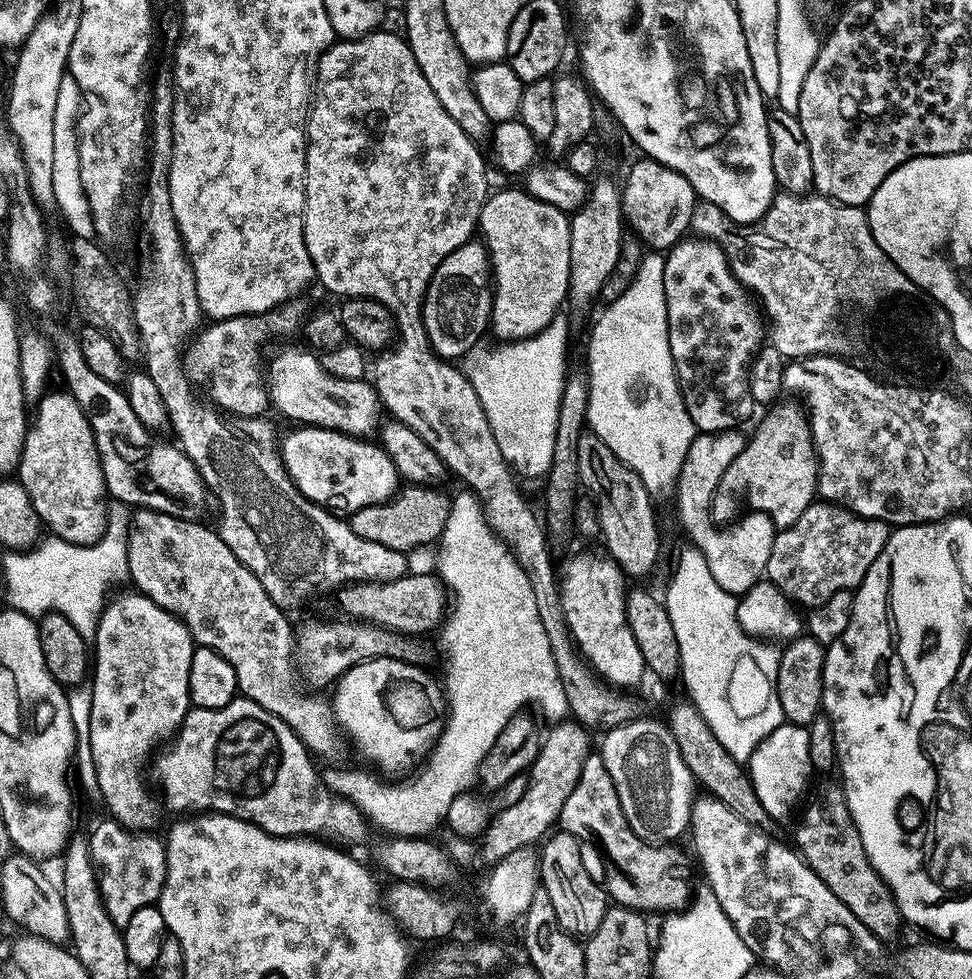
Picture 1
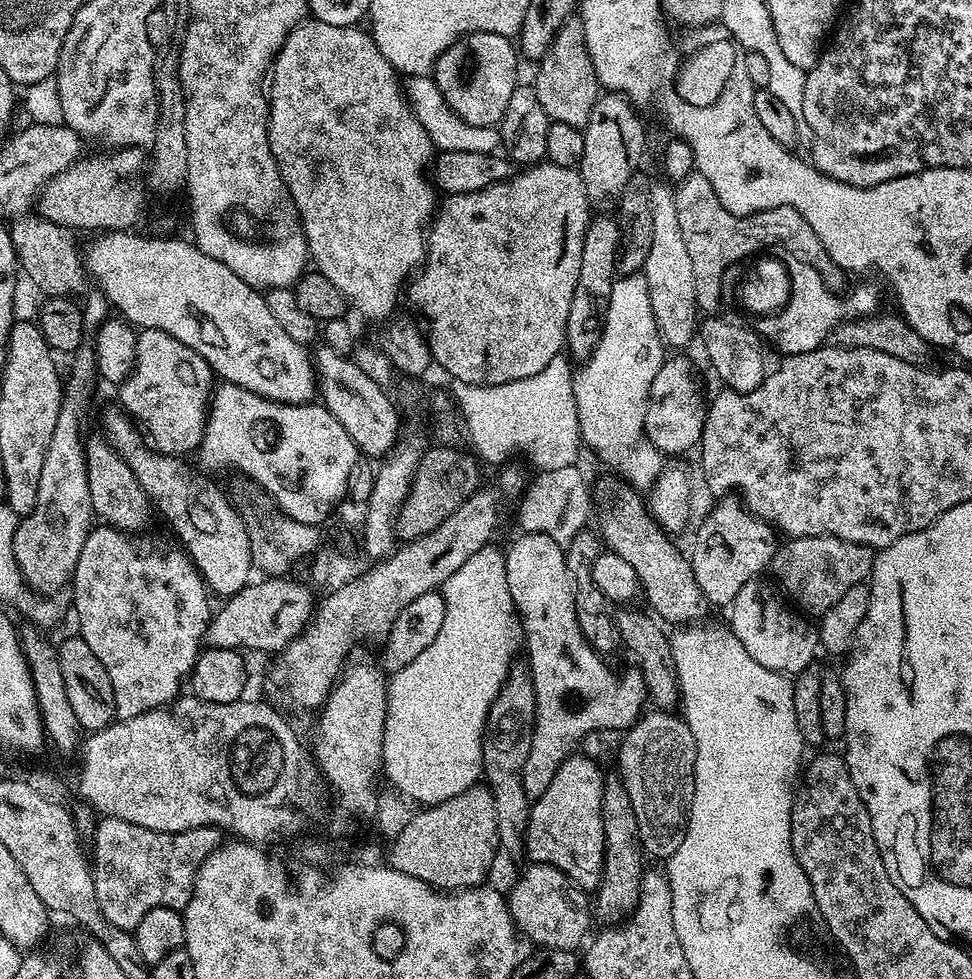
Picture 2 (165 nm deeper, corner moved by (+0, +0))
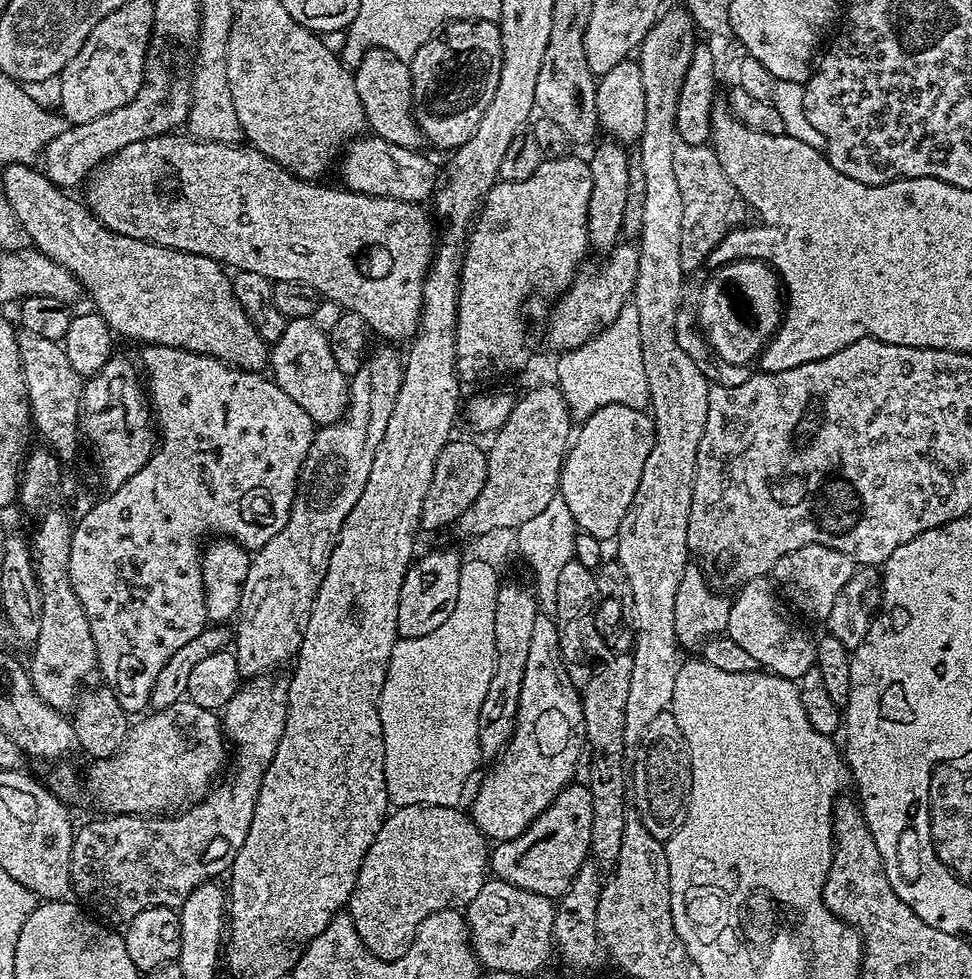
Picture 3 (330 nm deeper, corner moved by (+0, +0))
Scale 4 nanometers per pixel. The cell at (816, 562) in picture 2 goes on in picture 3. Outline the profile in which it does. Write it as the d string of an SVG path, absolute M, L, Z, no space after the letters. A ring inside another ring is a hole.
M811 544L778 558L778 562L772 567L770 576L786 600L786 595L788 595L789 605L792 603L802 615L809 616L812 620L824 622L827 621L830 610L834 610L834 598L838 598L842 586L850 582L857 567L856 561L842 554L842 550L834 550L830 546L821 544Z

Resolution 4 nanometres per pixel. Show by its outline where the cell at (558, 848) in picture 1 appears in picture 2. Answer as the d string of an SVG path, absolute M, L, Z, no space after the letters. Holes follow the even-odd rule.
M529 863L527 867L520 881L513 886L512 893L506 896L515 931L542 948L579 949L579 944L585 943L584 935L588 932L589 897L587 900L583 890L562 869L556 868L555 863Z

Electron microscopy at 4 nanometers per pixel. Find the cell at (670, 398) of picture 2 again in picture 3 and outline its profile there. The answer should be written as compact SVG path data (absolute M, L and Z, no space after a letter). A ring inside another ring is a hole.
M621 404L602 406L593 416L579 425L574 436L574 443L564 458L564 467L560 470L559 495L564 498L580 532L589 532L601 542L608 542L619 532L626 518L634 494L638 490L638 482L642 478L642 470L646 466L646 458L650 458L650 450L656 445L656 423L647 411Z

